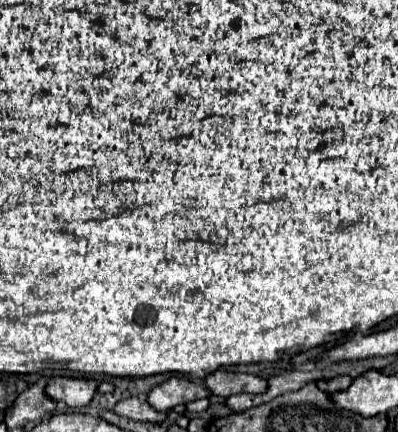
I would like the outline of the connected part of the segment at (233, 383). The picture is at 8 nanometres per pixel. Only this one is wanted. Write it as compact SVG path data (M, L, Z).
M217 370L207 376L207 388L215 396L229 398L233 394L251 392L251 394L263 394L267 390L267 380L253 376L253 374L241 374L241 372L225 372Z

